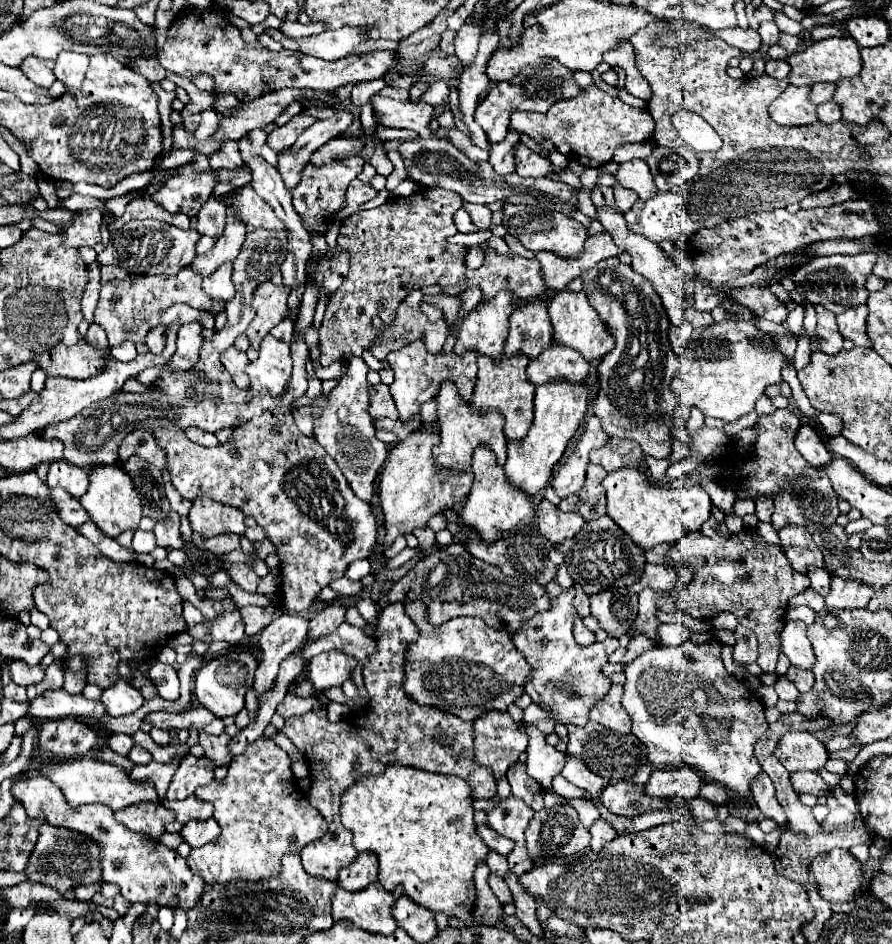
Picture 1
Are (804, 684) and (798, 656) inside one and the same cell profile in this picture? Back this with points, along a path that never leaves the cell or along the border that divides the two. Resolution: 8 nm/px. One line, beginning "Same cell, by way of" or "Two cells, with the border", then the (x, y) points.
Two cells, with the border (791, 666), (798, 667), (798, 669), (803, 669), (806, 671), (811, 670)

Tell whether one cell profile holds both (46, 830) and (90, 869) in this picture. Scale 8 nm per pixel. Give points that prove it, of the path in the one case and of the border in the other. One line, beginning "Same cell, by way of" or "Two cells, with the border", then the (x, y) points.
Same cell, by way of (72, 875), (90, 872)

